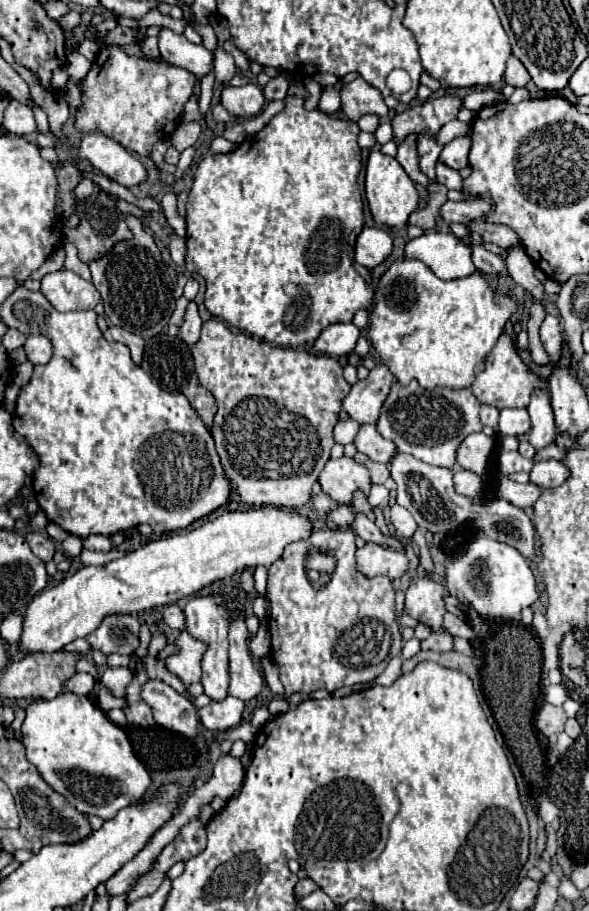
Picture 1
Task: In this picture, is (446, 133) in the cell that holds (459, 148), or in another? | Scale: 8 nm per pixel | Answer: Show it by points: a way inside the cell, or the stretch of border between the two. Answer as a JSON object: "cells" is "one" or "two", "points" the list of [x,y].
{"cells":"two","points":[[442,145],[448,144],[459,136],[464,136],[471,127]]}

